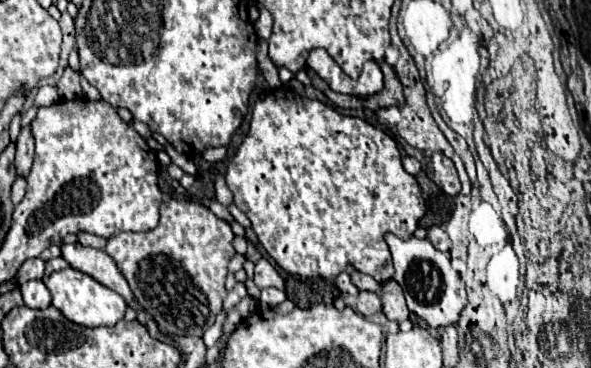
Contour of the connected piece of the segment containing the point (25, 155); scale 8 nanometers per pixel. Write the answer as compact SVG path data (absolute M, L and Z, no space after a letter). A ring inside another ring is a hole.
M30 125L22 127L18 141L16 141L16 171L18 175L26 177L30 173L32 167L32 159L34 159L34 137L30 133Z

